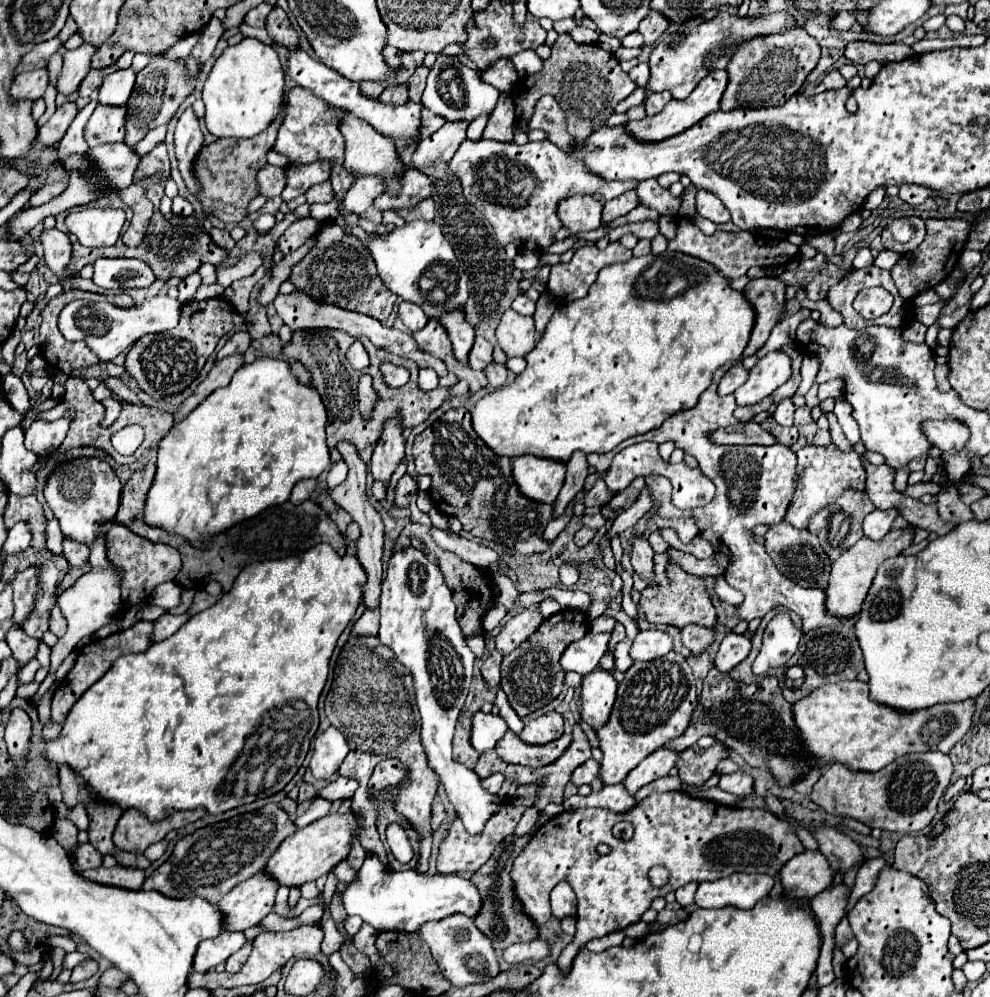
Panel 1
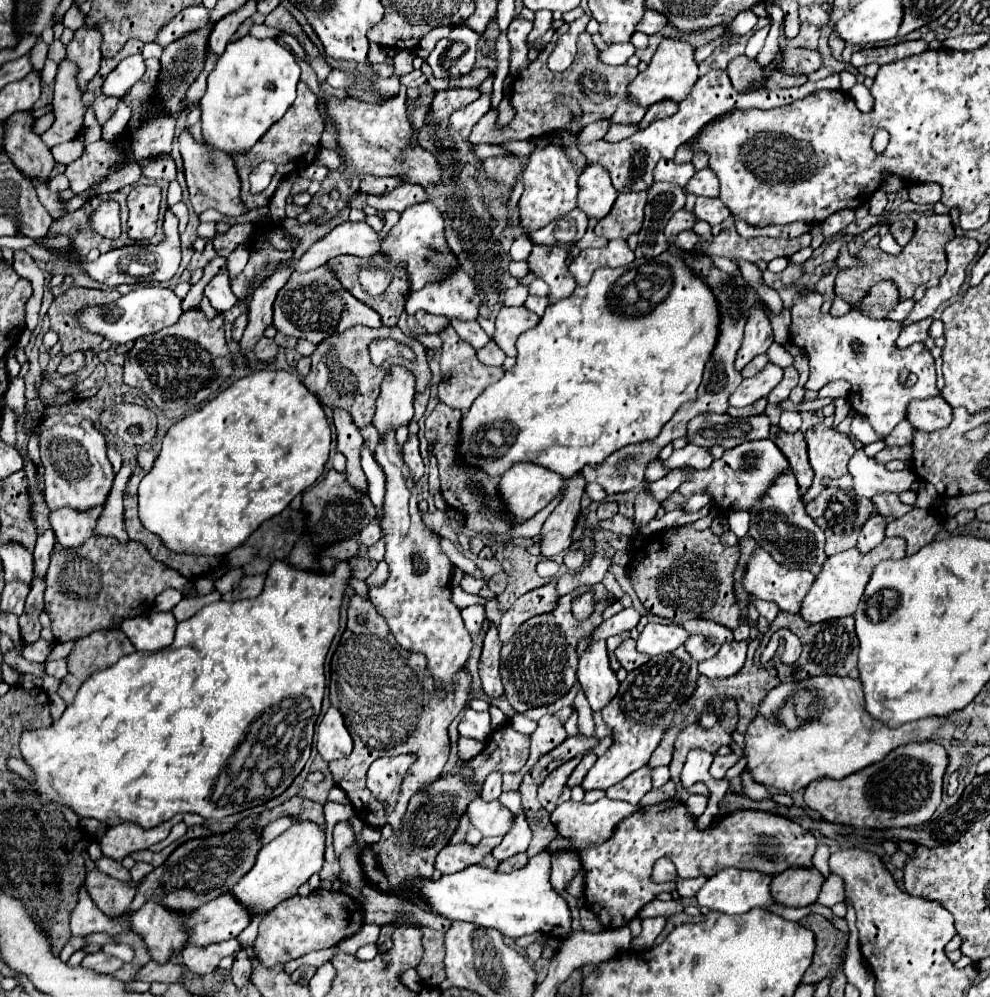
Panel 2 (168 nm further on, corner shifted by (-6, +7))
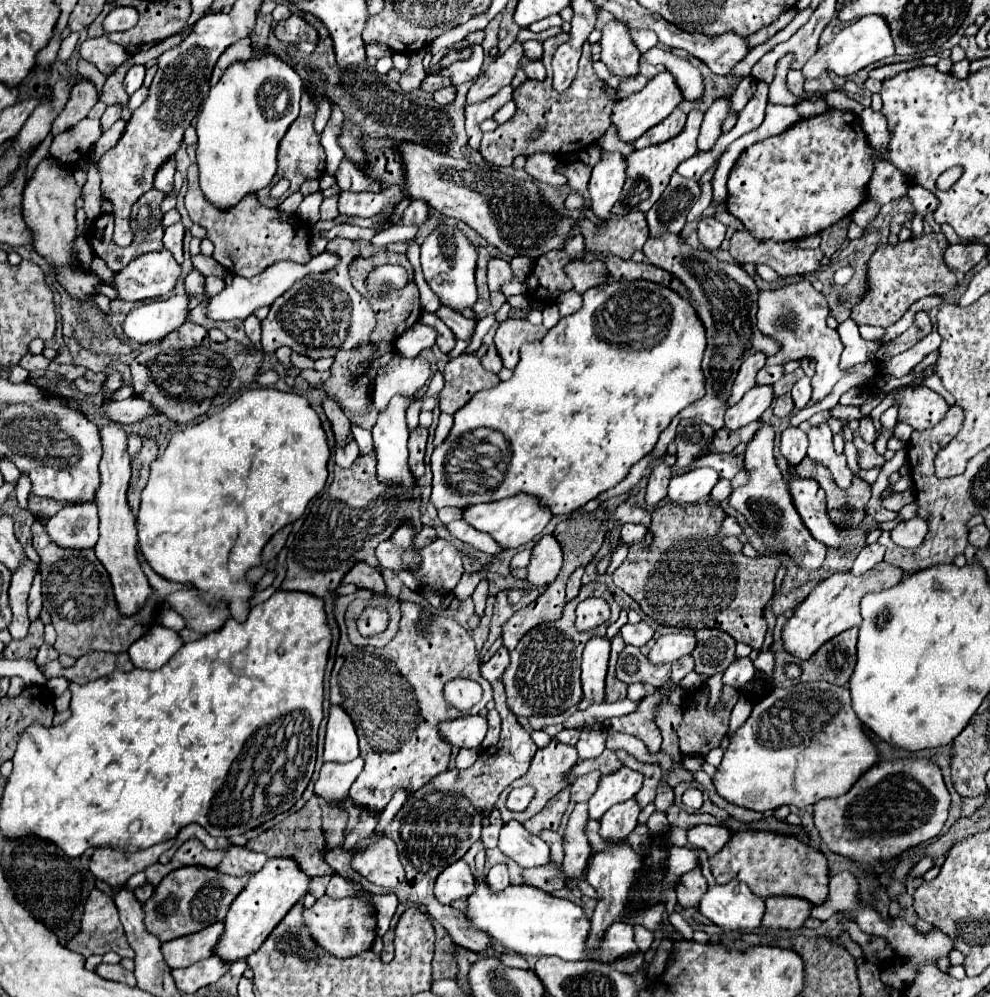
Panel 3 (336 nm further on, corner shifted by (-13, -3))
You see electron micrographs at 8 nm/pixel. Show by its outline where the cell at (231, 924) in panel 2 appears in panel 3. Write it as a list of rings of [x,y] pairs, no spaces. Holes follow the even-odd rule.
[[[223,921],[211,923],[203,931],[179,937],[171,943],[163,943],[161,951],[169,967],[189,967],[201,959],[207,959],[215,953],[215,947],[223,935]]]

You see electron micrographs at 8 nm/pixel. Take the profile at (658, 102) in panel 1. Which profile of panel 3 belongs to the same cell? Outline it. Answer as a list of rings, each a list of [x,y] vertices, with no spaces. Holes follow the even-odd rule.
[[[675,109],[667,119],[663,119],[663,123],[651,127],[651,131],[645,131],[633,143],[633,147],[643,149],[643,147],[649,147],[649,145],[655,145],[655,143],[661,143],[661,141],[667,141],[667,139],[675,137],[685,127],[685,119],[687,119],[687,115],[681,109]]]

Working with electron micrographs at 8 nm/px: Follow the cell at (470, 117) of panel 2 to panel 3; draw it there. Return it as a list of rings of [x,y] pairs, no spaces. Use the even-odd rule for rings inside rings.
[[[507,85],[501,91],[497,91],[491,99],[465,107],[465,117],[467,117],[465,127],[467,127],[467,135],[469,135],[469,145],[473,149],[479,149],[479,143],[481,143],[481,137],[483,137],[483,131],[481,131],[479,125],[485,119],[491,119],[511,99],[511,93],[513,93],[513,87]]]

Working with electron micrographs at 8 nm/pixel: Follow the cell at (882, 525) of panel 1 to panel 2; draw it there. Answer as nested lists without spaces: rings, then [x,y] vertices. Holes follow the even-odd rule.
[[[874,515],[870,517],[862,529],[860,529],[860,537],[856,541],[856,549],[860,553],[868,553],[872,551],[882,539],[884,539],[884,529],[886,529],[886,521],[882,515]]]

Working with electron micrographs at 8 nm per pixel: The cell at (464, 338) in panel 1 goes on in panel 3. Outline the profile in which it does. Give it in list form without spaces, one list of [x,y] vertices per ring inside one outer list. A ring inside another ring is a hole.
[[[439,227],[421,245],[421,267],[425,281],[431,287],[431,291],[441,299],[441,305],[453,311],[471,309],[479,299],[475,285],[475,261],[475,247],[457,227]]]

